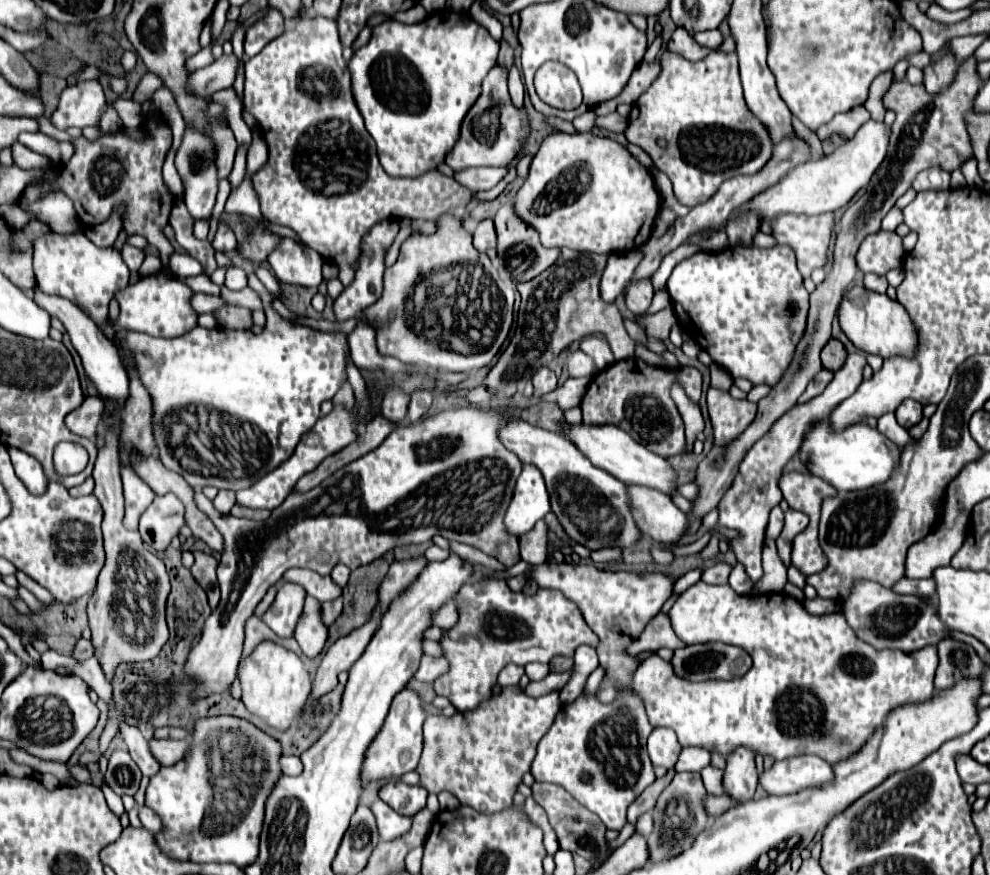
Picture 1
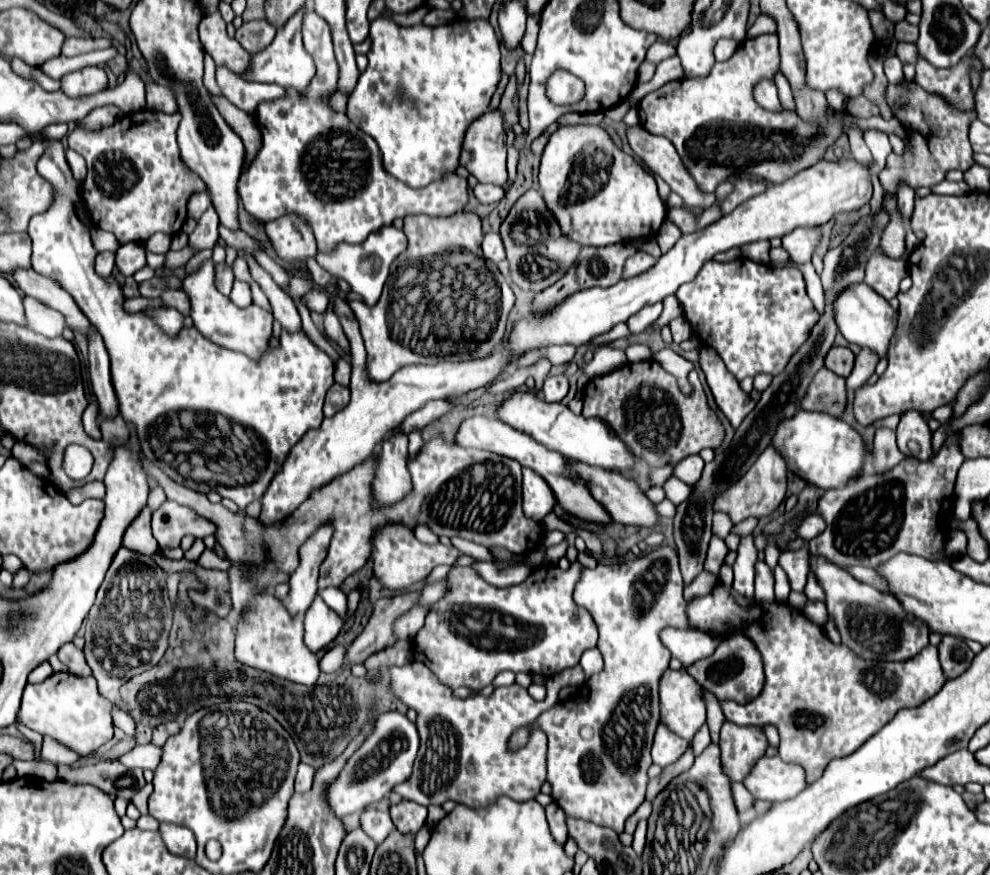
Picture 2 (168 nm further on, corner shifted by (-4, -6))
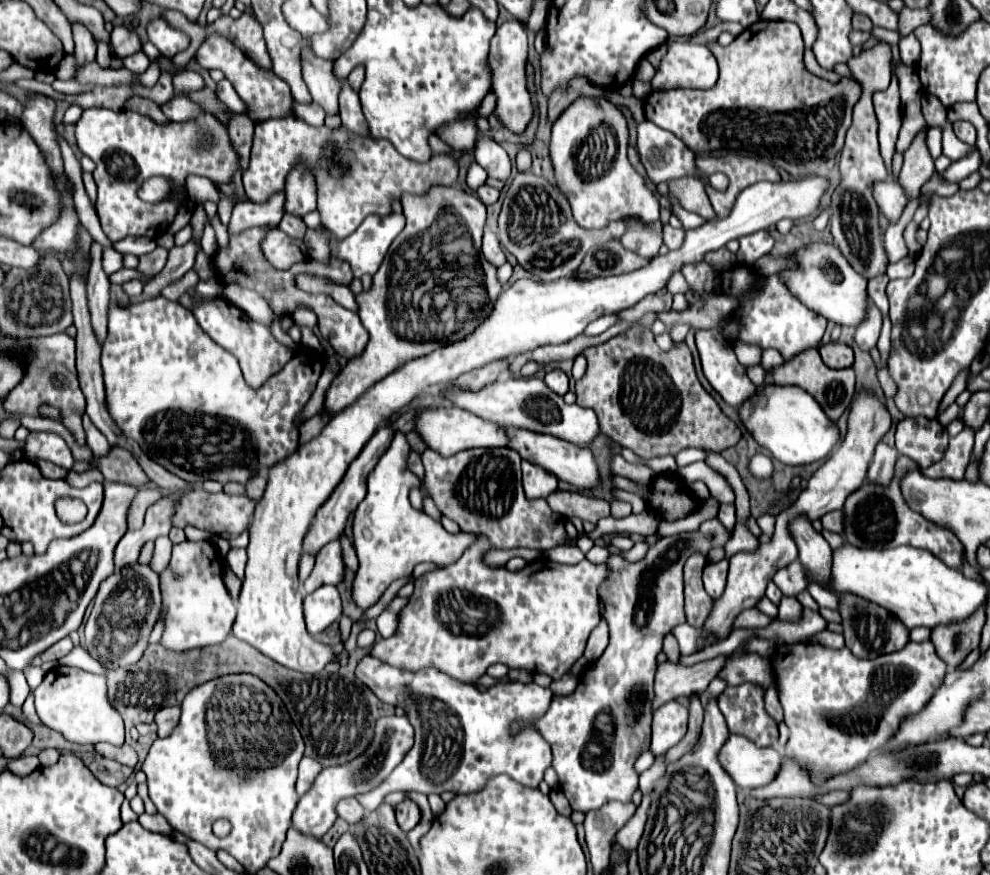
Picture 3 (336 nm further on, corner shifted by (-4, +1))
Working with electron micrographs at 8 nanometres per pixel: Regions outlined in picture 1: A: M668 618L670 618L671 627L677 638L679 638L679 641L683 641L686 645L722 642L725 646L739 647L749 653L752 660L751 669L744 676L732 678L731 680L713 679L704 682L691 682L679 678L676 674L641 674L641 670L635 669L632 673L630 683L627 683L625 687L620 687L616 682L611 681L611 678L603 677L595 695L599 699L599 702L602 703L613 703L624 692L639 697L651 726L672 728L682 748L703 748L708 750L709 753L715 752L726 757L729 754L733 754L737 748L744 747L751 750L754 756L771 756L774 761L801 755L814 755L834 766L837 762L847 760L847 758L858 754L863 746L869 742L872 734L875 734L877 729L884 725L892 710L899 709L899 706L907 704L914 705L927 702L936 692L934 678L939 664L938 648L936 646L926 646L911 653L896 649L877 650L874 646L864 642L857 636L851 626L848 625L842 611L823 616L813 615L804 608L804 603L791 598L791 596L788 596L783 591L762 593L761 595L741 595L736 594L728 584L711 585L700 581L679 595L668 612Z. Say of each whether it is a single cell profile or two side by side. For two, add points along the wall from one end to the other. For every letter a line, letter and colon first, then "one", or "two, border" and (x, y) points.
A: one

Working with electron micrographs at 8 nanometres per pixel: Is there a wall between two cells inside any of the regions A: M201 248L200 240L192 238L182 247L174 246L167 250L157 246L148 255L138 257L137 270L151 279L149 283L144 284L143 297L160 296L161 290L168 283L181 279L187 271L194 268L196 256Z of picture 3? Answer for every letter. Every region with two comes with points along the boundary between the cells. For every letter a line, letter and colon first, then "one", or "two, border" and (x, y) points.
A: two, border (169, 250), (164, 266), (151, 279)

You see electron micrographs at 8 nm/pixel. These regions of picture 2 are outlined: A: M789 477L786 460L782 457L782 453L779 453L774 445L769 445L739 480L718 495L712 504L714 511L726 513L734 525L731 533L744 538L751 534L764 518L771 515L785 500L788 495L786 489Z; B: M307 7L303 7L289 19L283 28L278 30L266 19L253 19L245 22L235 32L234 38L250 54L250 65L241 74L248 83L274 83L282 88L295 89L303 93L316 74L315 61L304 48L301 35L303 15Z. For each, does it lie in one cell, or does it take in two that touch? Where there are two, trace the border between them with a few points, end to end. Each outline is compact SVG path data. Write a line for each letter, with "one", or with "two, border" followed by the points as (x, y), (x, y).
A: two, border (761, 521), (752, 515), (734, 525)
B: two, border (277, 30), (273, 39), (266, 47), (250, 55)

